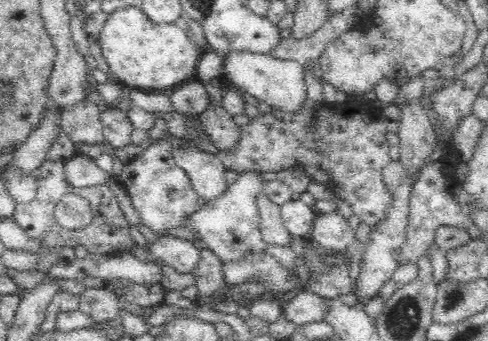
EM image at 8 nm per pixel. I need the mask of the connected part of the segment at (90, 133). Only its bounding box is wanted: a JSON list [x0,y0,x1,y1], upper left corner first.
[58,97,104,144]

